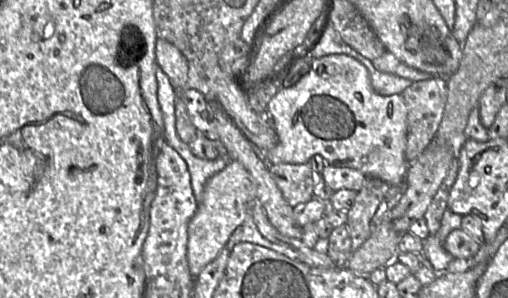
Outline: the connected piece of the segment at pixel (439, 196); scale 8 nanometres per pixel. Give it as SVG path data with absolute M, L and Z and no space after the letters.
M455 158L449 168L447 176L439 186L435 196L428 206L423 219L431 235L437 233L440 228L444 212L448 209L448 198L455 179L458 175L459 162Z

